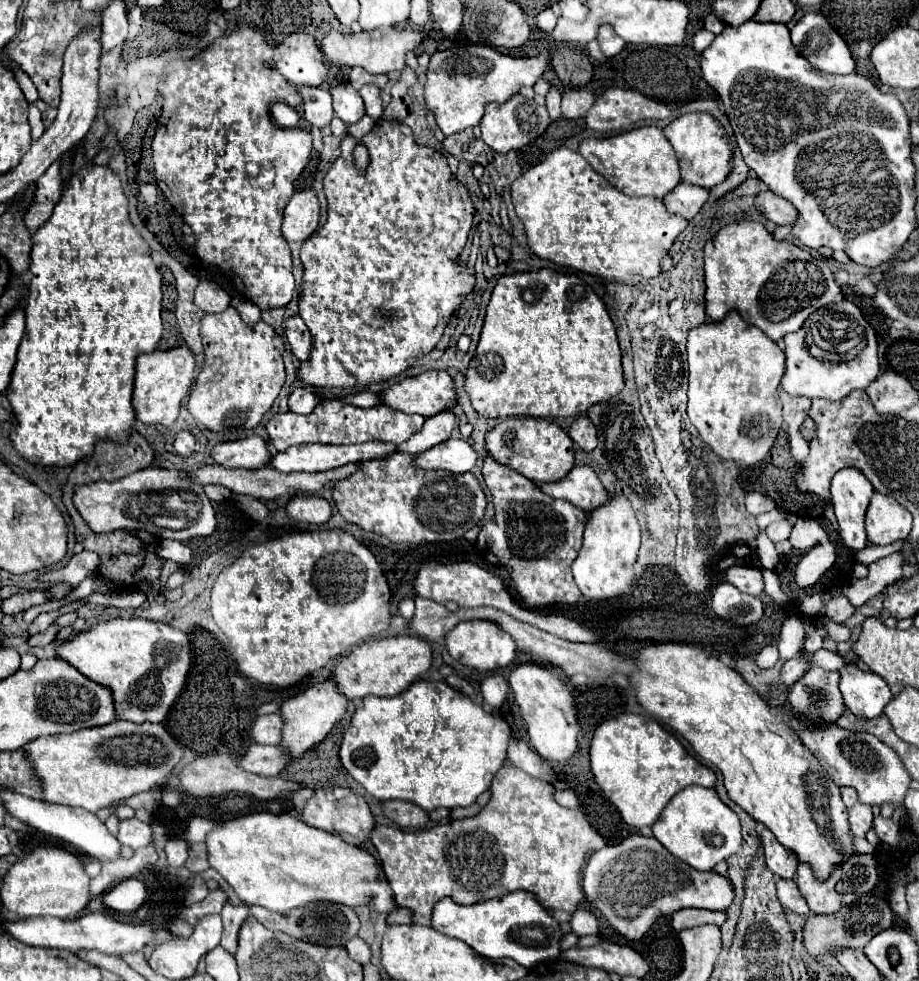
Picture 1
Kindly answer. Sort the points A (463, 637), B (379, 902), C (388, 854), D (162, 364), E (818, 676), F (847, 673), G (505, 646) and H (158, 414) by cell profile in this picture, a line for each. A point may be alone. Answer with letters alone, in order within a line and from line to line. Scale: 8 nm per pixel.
A G
B
C
D H
E
F

